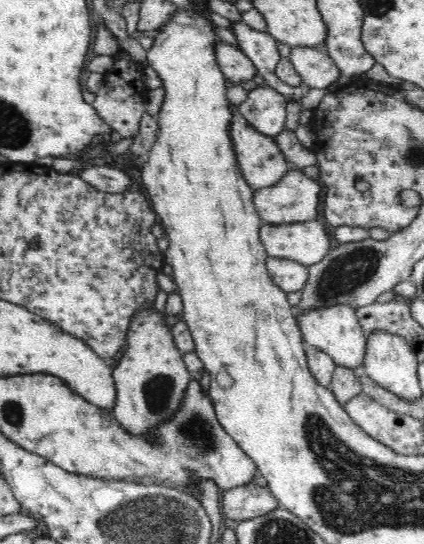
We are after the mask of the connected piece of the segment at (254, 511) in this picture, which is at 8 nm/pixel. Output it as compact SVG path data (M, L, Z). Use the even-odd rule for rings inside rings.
M252 482L223 491L220 506L222 513L233 521L258 517L280 507L268 488Z

